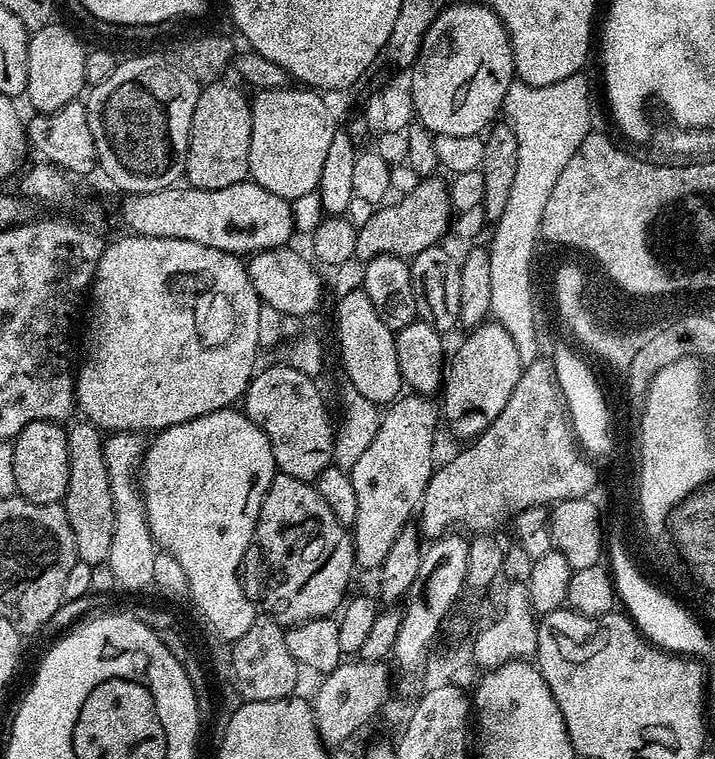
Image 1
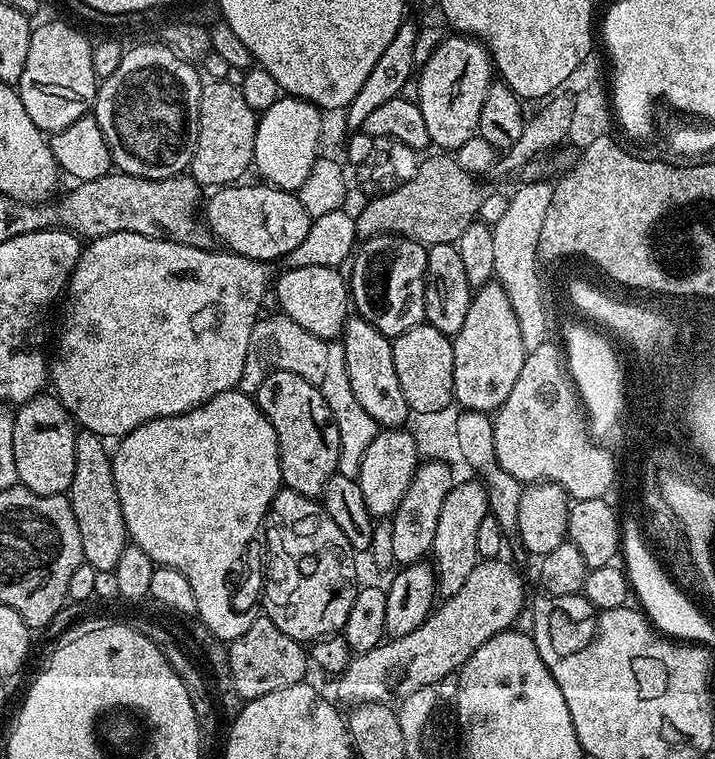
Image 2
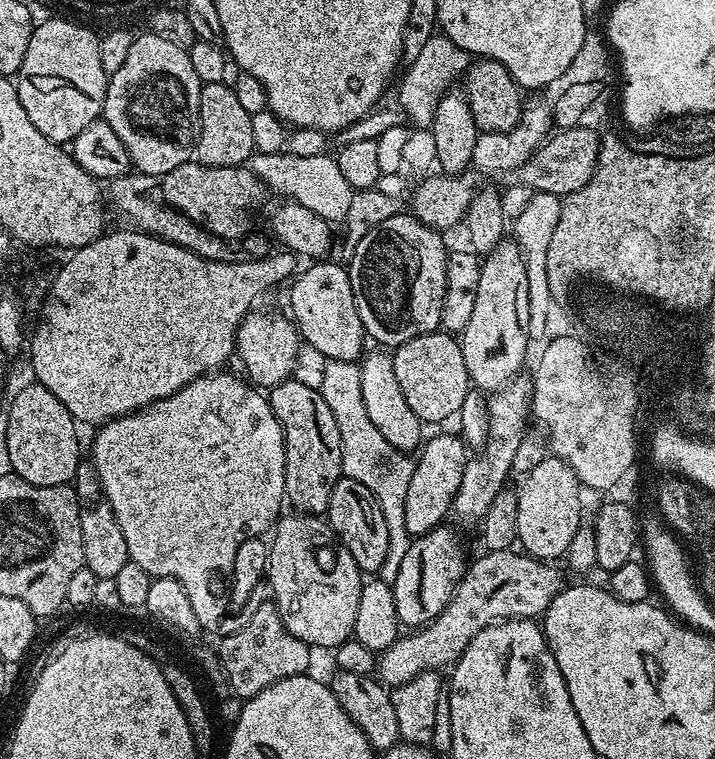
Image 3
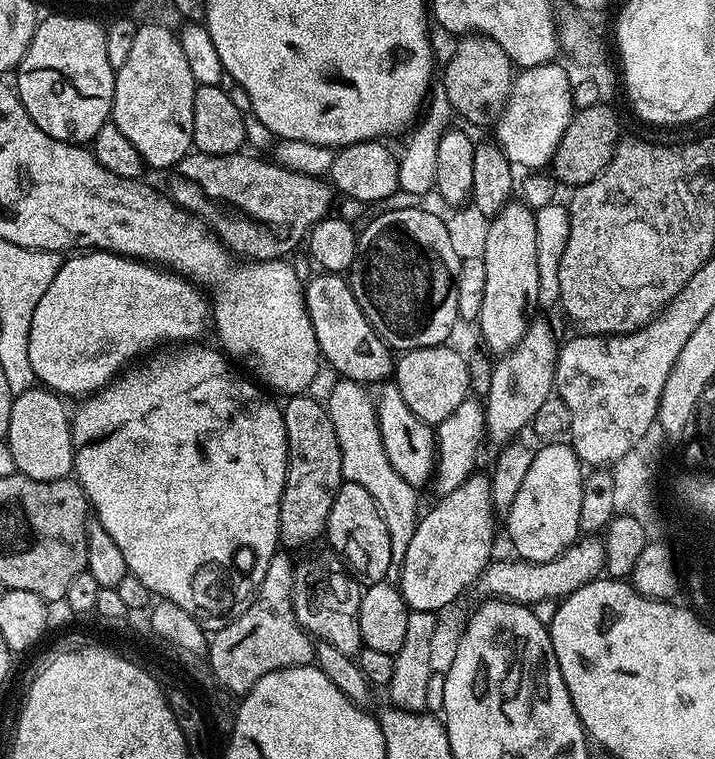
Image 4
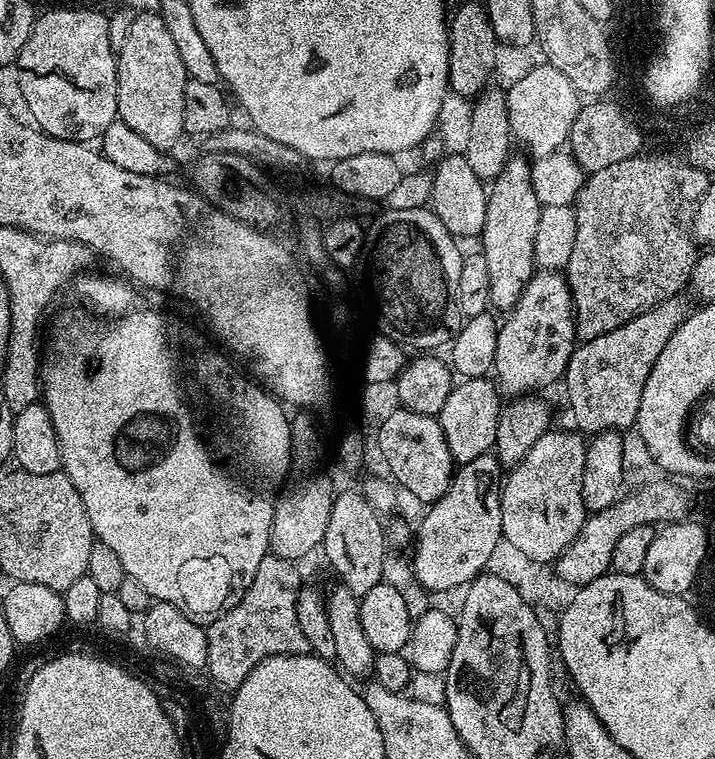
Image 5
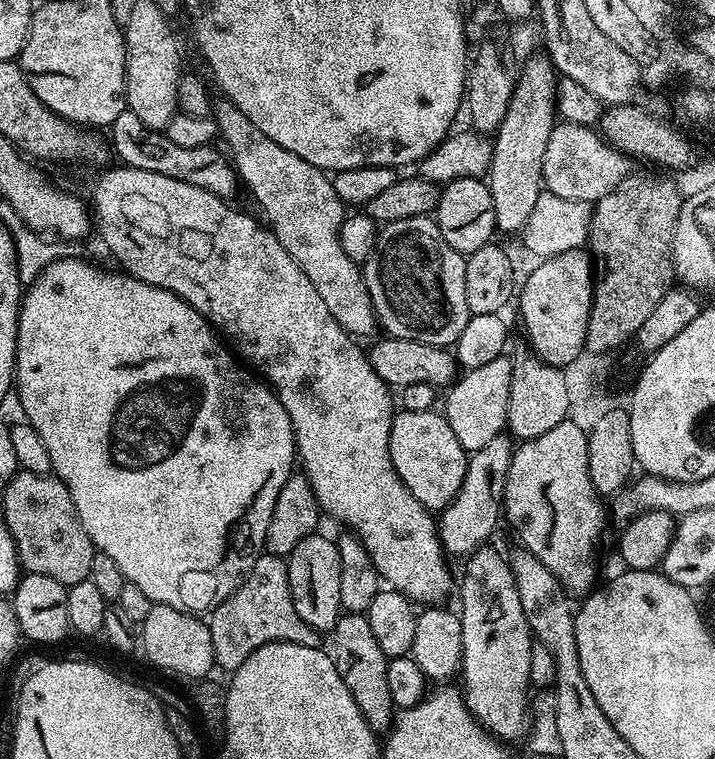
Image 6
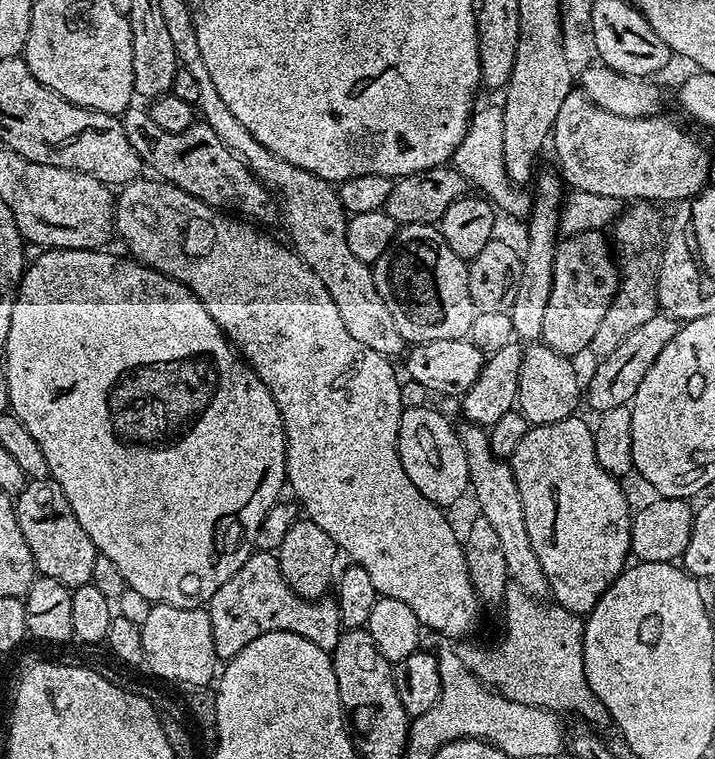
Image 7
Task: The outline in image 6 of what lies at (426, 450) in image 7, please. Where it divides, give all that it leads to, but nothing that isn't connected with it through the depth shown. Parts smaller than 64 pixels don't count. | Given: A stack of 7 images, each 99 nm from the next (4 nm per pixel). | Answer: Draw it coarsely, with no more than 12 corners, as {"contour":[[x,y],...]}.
{"contour":[[397,411],[392,469],[429,510],[466,478],[469,453],[439,411]]}

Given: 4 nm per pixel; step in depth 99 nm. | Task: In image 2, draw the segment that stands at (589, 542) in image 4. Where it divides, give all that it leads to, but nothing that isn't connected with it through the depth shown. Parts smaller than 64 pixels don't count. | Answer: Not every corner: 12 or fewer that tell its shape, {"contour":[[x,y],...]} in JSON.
{"contour":[[484,558],[418,630],[353,655],[335,699],[392,704],[459,673],[525,611]]}

